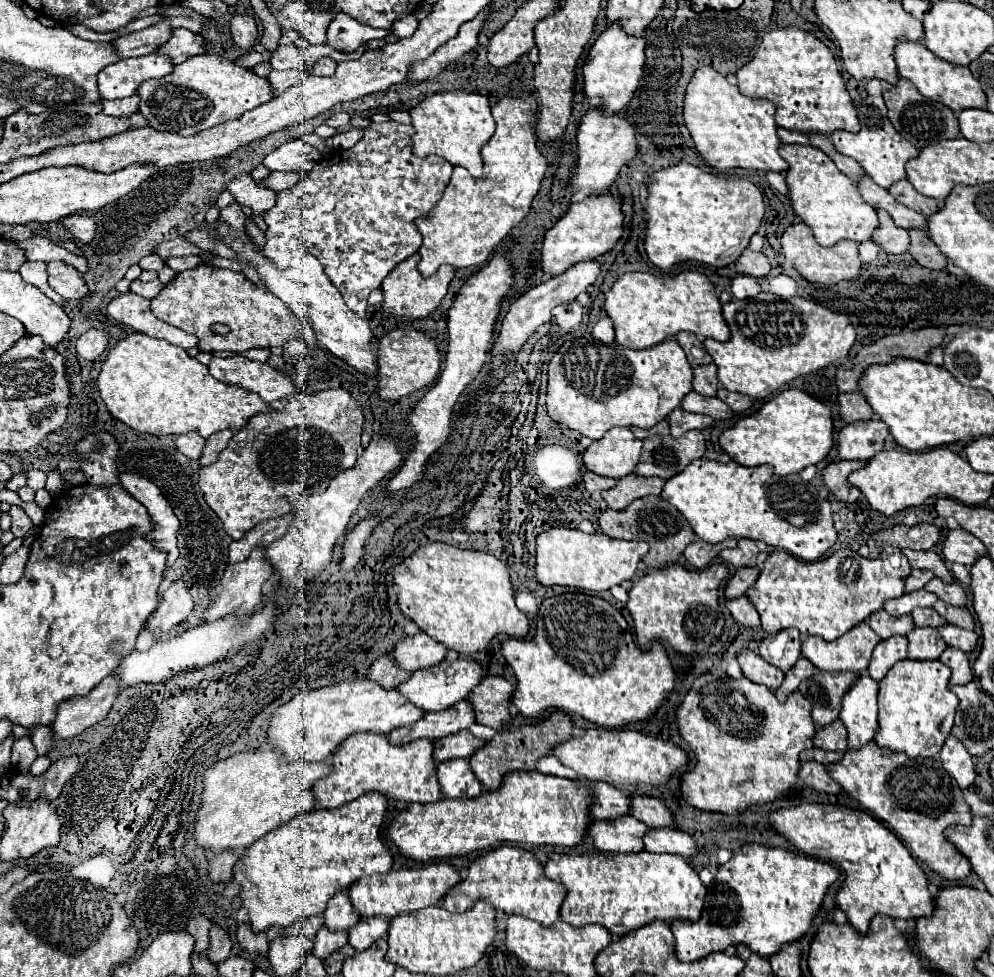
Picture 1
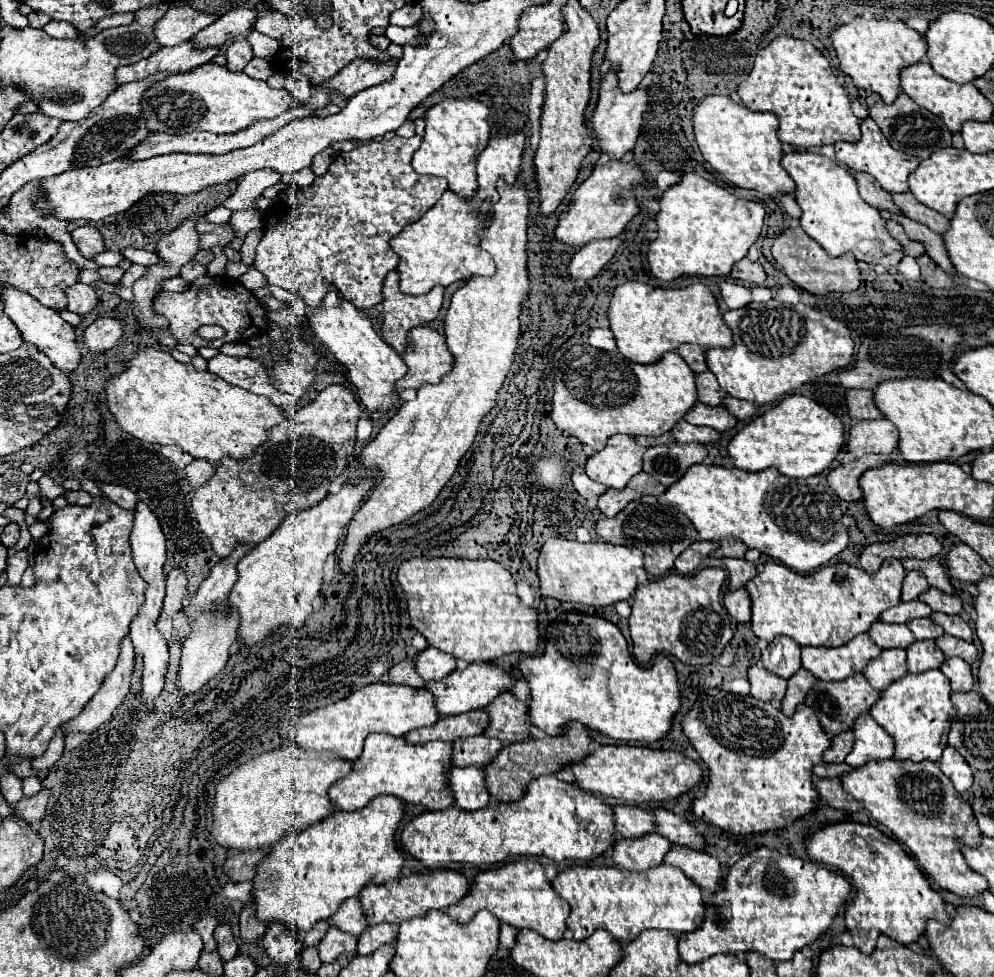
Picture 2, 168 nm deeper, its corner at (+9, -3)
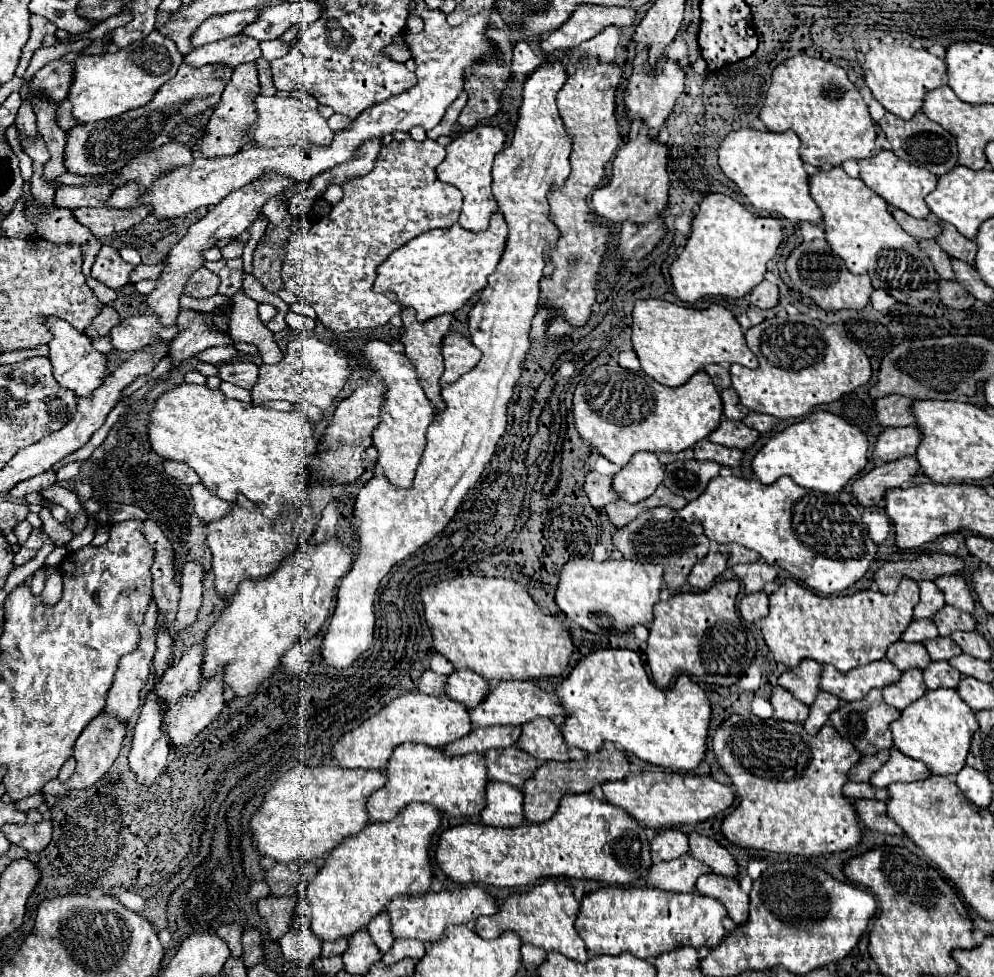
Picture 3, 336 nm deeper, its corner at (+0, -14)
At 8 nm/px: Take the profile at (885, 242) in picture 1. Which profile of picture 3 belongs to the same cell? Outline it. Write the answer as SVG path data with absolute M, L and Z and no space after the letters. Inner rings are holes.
M921 239L919 249L923 249L927 253L927 257L931 259L931 263L941 279L955 279L951 263L949 263L949 255L943 249L939 249L939 245L933 239Z

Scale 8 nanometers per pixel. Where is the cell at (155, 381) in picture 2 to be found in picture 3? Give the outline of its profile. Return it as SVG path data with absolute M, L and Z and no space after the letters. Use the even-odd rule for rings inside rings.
M181 383L175 389L165 391L155 407L149 411L147 435L153 451L163 459L185 461L191 469L195 469L201 477L201 483L215 491L221 499L235 503L237 491L243 493L251 501L259 501L259 507L275 519L283 509L287 499L293 499L303 493L307 485L307 465L309 457L315 455L317 439L313 437L313 429L303 415L297 411L271 411L253 403L241 403L237 399L229 399L221 389L209 389L207 385Z

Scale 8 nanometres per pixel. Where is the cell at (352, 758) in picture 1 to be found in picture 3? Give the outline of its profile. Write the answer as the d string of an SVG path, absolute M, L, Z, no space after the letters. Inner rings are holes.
M403 743L395 747L395 751L391 753L385 773L387 783L379 791L375 791L375 795L371 795L367 801L367 813L371 815L371 821L389 821L405 805L413 801L433 805L437 811L449 813L453 817L475 815L485 805L487 769L485 759L479 753L445 757L439 749L427 745Z

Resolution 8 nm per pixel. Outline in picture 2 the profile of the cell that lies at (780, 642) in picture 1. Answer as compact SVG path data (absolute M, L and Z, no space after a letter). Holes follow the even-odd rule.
M780 636L778 640L770 642L762 650L762 660L760 662L772 674L778 674L780 678L788 680L802 668L800 644L790 640L790 638L786 638L786 636Z

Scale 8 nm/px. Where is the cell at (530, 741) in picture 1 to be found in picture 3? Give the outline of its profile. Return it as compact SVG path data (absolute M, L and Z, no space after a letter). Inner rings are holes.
M603 743L603 747L597 753L589 753L585 761L547 761L537 767L531 779L525 779L525 783L521 785L523 815L529 823L543 823L557 811L559 799L565 793L587 793L595 785L601 785L609 779L623 779L629 773L629 761L625 753L613 743Z

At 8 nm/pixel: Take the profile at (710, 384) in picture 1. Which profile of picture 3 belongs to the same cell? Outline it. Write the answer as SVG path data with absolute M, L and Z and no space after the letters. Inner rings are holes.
M731 387L721 391L721 401L723 401L723 415L725 415L727 419L737 419L737 421L741 421L741 419L749 413L749 409L747 409L745 405L741 405L737 393L735 393Z

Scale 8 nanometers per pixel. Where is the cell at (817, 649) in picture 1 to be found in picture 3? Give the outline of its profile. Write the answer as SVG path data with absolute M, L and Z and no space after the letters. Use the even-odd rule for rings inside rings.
M887 659L855 667L847 673L835 671L835 667L823 667L821 689L837 695L843 701L857 701L863 699L871 689L883 689L885 685L897 681L899 675L901 671Z

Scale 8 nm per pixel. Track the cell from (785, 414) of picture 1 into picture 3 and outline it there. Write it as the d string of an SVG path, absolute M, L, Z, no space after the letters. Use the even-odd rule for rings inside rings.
M815 411L809 413L807 417L803 417L801 421L785 427L783 431L779 431L777 435L773 435L753 457L751 467L753 473L757 475L757 479L761 483L775 483L779 477L789 475L797 485L805 487L805 489L815 489L815 491L823 491L823 493L839 493L849 479L853 479L863 467L867 465L867 437L853 425L849 425L845 419L827 413L827 411Z

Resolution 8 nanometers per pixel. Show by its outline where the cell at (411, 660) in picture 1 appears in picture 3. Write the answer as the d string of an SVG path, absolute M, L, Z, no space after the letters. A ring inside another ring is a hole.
M455 669L451 675L447 675L445 695L449 699L457 699L459 703L465 703L465 707L479 705L487 693L489 693L489 681L477 675L475 671Z

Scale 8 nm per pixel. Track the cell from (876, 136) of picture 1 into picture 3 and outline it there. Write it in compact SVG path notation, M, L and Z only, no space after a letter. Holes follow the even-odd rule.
M881 149L871 159L857 161L857 165L859 165L859 177L861 177L861 181L869 189L873 189L875 193L879 193L885 201L889 201L893 207L903 209L905 213L909 213L909 215L913 215L917 219L925 219L929 215L929 207L925 203L925 195L931 193L935 189L935 185L937 185L933 173L929 173L923 167L911 165L911 163L899 159L889 149Z

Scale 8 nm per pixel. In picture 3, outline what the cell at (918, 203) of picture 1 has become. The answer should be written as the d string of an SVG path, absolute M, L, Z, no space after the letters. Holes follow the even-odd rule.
M939 221L939 227L941 227L941 233L935 237L935 241L939 243L939 247L941 247L945 253L949 253L951 257L957 257L957 259L961 259L961 261L973 263L977 245L975 245L971 239L967 239L965 235L961 235L951 223Z

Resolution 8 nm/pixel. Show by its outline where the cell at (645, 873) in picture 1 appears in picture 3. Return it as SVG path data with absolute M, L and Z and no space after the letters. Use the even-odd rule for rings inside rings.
M611 885L611 887L601 887L593 893L587 893L581 899L579 905L579 915L575 919L575 929L581 935L581 939L587 945L587 951L591 955L619 955L619 953L631 953L639 959L653 959L663 951L675 949L675 947L717 947L725 933L723 927L723 917L727 915L725 907L705 895L699 893L691 893L691 895L683 895L677 891L663 891L663 889L655 889L655 887L619 887L619 885Z

